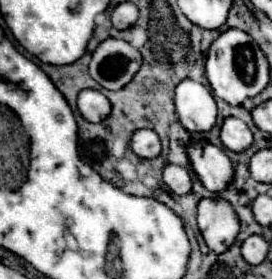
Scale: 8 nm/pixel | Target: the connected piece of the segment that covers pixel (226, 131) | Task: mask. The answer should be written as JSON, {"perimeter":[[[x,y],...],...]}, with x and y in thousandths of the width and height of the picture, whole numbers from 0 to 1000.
{"perimeter":[[[835,419],[820,455],[813,455],[813,505],[835,534],[849,541],[908,541],[930,513],[930,477],[908,455],[908,441],[893,441],[886,427],[864,419]]]}

